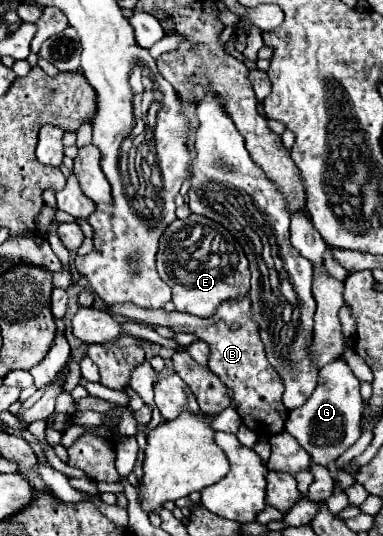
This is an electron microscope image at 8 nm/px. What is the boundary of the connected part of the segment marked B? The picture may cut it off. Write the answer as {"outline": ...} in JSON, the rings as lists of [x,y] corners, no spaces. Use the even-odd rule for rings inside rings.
{"outline":[[[242,296],[240,300],[228,300],[228,304],[220,304],[220,308],[216,308],[214,316],[210,318],[198,318],[180,312],[168,314],[166,310],[144,310],[130,302],[114,304],[110,306],[110,312],[122,314],[128,320],[138,320],[144,324],[168,326],[174,332],[194,334],[198,340],[204,340],[210,346],[208,368],[232,390],[232,400],[242,422],[258,436],[272,436],[284,430],[284,422],[288,416],[288,410],[282,404],[284,382],[280,380],[280,374],[272,368],[272,364],[268,364],[266,360],[264,342],[260,340],[260,332],[256,328],[256,322],[252,320],[252,302],[248,300],[248,296]]]}

